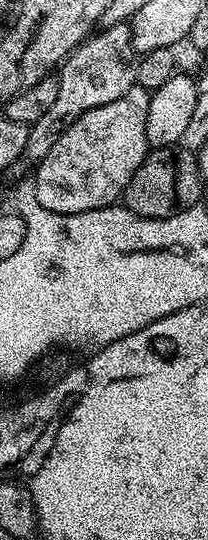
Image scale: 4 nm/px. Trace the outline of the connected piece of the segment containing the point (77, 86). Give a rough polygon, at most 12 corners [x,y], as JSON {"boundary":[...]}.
{"boundary":[[127,23],[87,37],[63,61],[58,97],[31,125],[37,164],[82,113],[137,83]]}

